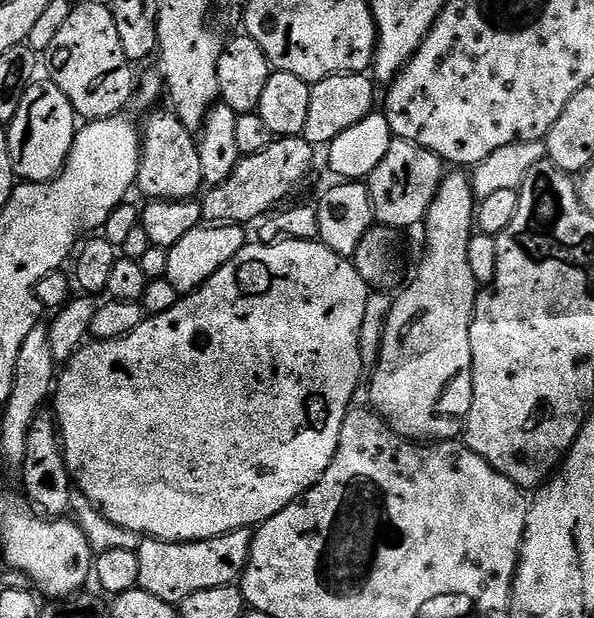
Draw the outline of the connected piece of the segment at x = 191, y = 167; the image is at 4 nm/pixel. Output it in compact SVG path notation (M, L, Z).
M166 110L153 112L144 123L141 123L141 154L137 191L140 191L144 195L142 198L147 201L156 199L194 200L205 187L201 177L199 145L196 136L189 129L185 129L185 125L176 117L174 110Z

